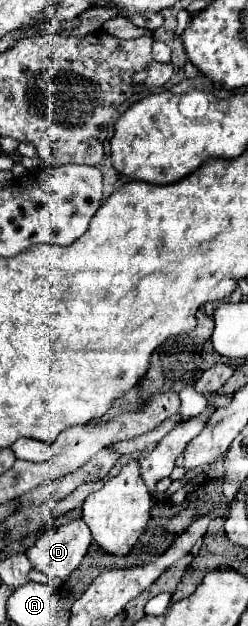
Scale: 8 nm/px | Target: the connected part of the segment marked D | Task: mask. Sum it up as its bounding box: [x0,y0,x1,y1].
[26,520,90,580]

